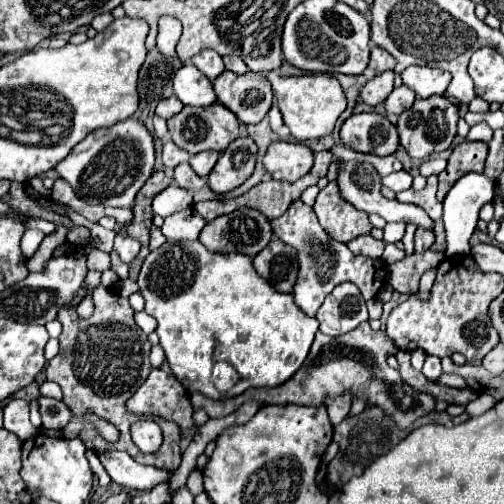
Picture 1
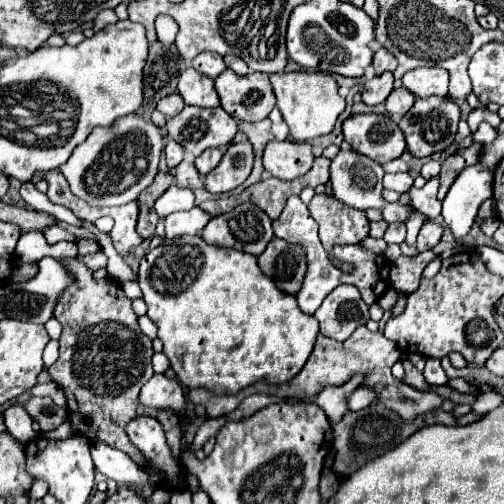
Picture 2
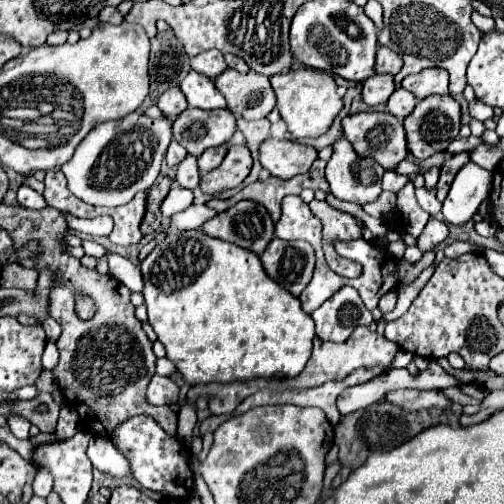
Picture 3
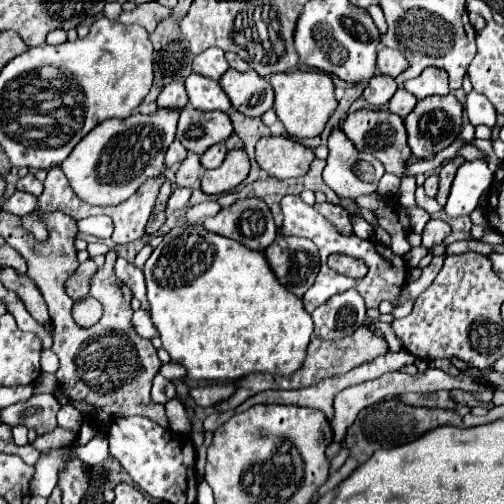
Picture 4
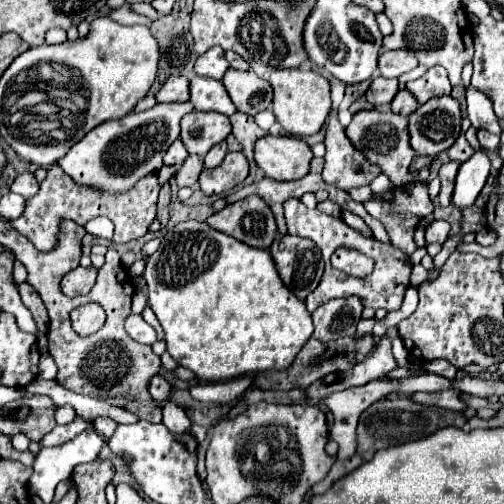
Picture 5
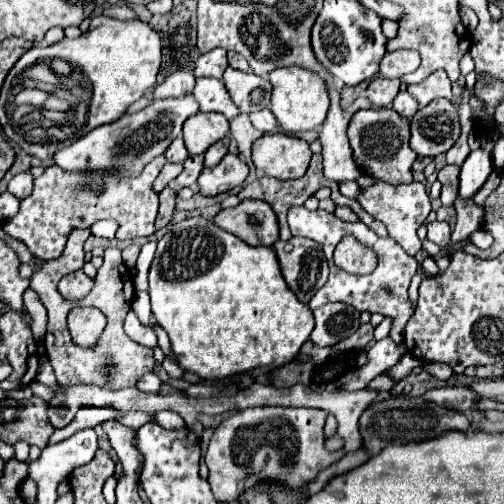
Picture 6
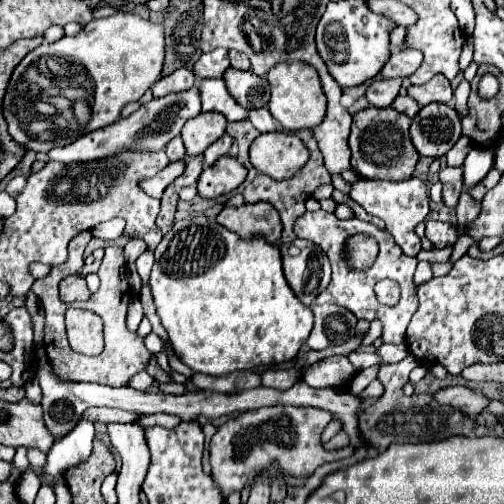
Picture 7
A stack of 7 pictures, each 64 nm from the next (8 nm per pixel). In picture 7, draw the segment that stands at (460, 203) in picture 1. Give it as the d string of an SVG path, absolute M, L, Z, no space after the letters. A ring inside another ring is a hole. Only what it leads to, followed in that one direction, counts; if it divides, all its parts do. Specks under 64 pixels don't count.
M472 148L464 162L464 190L478 184L488 170L494 166L494 150L492 148Z

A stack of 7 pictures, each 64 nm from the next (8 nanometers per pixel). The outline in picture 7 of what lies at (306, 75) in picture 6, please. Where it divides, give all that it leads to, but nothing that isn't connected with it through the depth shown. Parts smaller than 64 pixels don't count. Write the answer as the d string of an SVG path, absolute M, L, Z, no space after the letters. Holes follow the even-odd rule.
M282 60L268 72L268 82L272 88L272 96L268 102L270 114L284 126L288 132L298 132L302 128L314 128L326 116L326 96L322 92L322 84L318 72L300 60Z

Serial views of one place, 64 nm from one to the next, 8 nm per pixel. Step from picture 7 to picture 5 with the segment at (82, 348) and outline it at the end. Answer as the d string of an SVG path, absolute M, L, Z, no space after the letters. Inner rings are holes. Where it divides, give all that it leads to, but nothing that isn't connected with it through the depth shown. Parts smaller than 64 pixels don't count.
M86 304L86 306L72 310L70 320L72 320L72 328L78 336L90 336L104 326L106 314L98 304Z

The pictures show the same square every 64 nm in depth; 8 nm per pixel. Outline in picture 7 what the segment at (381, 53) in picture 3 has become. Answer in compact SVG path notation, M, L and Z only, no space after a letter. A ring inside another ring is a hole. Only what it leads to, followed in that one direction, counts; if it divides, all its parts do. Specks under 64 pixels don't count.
M408 48L408 50L394 52L390 56L388 64L382 68L380 74L382 76L400 76L400 78L406 78L412 72L416 72L420 64L422 64L422 52L414 50L414 48Z

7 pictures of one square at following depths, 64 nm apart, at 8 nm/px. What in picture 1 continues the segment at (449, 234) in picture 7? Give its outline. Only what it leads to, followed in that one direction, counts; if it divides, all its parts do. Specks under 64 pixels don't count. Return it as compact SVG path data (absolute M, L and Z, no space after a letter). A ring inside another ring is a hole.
M418 228L414 240L416 240L416 252L426 252L434 244L434 230Z

